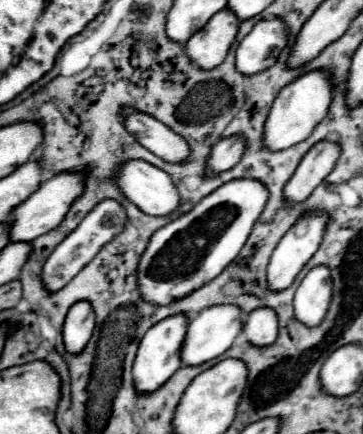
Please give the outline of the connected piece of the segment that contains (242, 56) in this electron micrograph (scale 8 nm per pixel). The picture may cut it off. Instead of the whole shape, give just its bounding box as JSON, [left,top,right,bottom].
[235,19,287,75]

